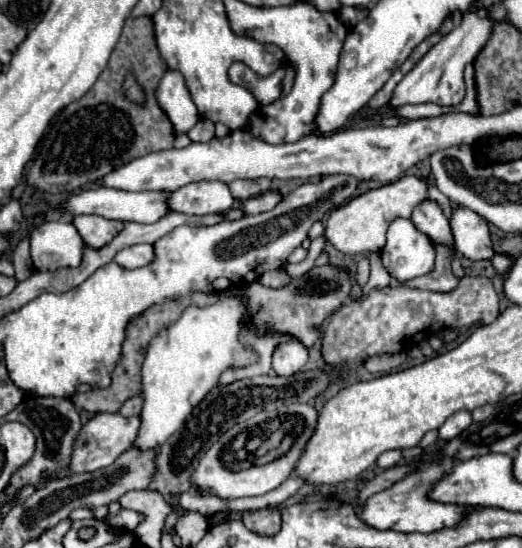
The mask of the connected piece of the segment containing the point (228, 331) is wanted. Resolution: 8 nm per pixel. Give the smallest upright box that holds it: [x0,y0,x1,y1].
[134,297,256,447]

